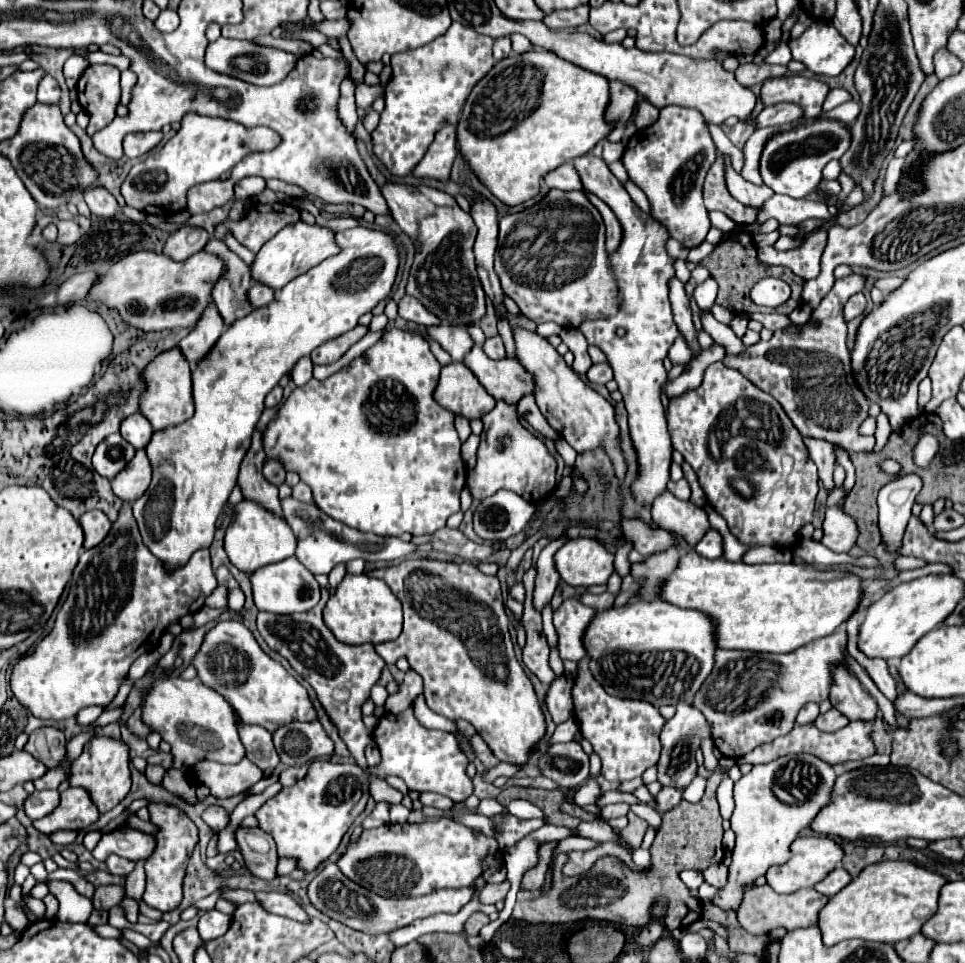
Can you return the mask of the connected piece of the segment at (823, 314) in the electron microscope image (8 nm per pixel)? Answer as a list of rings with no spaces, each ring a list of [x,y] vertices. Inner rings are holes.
[[[850,274],[846,278],[836,280],[834,288],[822,298],[820,306],[812,314],[812,320],[818,320],[818,324],[820,324],[818,328],[812,328],[810,324],[806,324],[802,328],[776,330],[772,340],[768,340],[768,342],[760,340],[758,344],[748,346],[746,354],[736,354],[734,358],[726,356],[722,360],[724,366],[738,370],[750,382],[754,382],[760,390],[774,396],[782,404],[784,412],[788,414],[788,418],[792,420],[792,424],[798,428],[798,432],[802,436],[826,440],[832,446],[836,444],[838,448],[844,448],[848,454],[852,454],[852,452],[870,452],[872,446],[874,446],[872,436],[860,436],[860,432],[858,432],[860,422],[864,420],[864,416],[858,414],[852,420],[852,392],[862,392],[862,390],[858,390],[858,384],[854,382],[854,372],[852,372],[852,366],[850,366],[850,350],[846,346],[846,322],[842,318],[844,304],[848,302],[848,298],[852,294],[862,292],[864,284],[866,284],[864,274]]]

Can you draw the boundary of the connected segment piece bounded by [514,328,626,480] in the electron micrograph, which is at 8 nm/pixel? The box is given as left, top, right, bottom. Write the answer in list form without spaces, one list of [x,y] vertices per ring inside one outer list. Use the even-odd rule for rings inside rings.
[[[514,328],[514,342],[516,342],[516,360],[534,374],[536,378],[536,404],[548,424],[576,450],[586,452],[590,448],[604,446],[608,456],[612,458],[614,470],[618,480],[624,478],[626,464],[622,458],[622,452],[618,448],[618,424],[614,420],[614,408],[612,404],[602,398],[596,390],[592,390],[556,352],[556,348],[536,332]]]

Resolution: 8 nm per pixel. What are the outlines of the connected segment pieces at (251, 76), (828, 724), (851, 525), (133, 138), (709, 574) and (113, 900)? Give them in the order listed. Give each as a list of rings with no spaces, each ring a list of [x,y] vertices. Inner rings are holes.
[[[218,38],[216,42],[208,44],[206,56],[204,56],[204,64],[210,70],[214,70],[218,74],[226,74],[226,76],[238,78],[242,82],[250,82],[254,86],[278,84],[280,80],[284,80],[288,76],[288,72],[296,64],[296,60],[298,58],[294,54],[288,54],[284,50],[264,48],[264,46],[258,46],[258,44],[248,42],[248,40],[232,40],[232,38]]]
[[[836,708],[828,710],[826,714],[820,714],[820,716],[814,720],[816,728],[818,728],[818,730],[824,730],[824,732],[836,732],[836,730],[844,728],[848,722],[850,722],[850,720],[848,720],[844,714],[840,714]]]
[[[838,504],[828,508],[824,520],[824,536],[820,542],[832,552],[848,552],[856,544],[856,538],[856,522]]]
[[[136,132],[124,138],[124,154],[128,158],[138,158],[150,152],[162,140],[162,132]]]
[[[696,550],[680,558],[678,568],[666,578],[662,598],[680,608],[694,608],[710,614],[716,622],[716,640],[720,648],[752,652],[792,652],[816,638],[830,636],[860,606],[862,580],[852,572],[820,570],[812,564],[744,564],[724,558],[708,560]]]
[[[106,884],[106,886],[96,888],[96,894],[92,900],[94,900],[96,910],[110,910],[112,906],[120,904],[122,898],[124,898],[124,886]]]

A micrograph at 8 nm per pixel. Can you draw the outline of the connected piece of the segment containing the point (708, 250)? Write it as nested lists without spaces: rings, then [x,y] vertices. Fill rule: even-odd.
[[[704,241],[700,246],[690,249],[687,260],[698,264],[700,260],[704,259],[708,254],[711,254],[714,248],[715,245]]]

